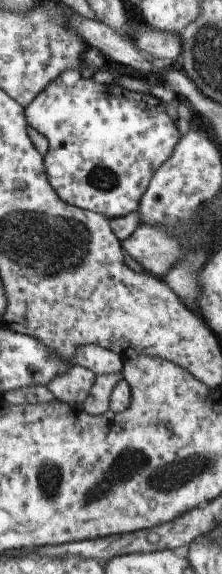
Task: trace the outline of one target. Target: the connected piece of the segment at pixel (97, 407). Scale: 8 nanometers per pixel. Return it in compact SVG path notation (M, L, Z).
M122 372L95 375L94 384L86 400L81 404L84 407L84 412L90 413L91 415L99 415L108 411L110 409L109 402L112 391L122 379Z

